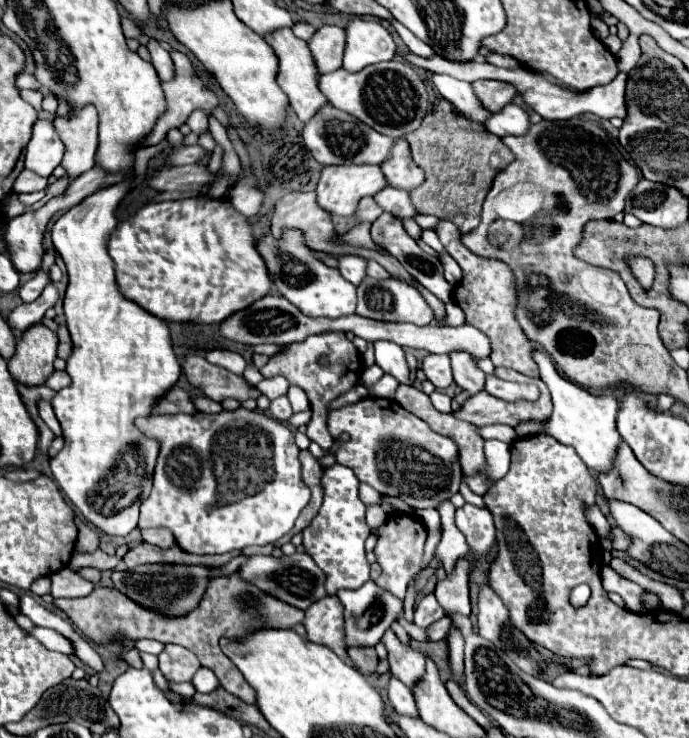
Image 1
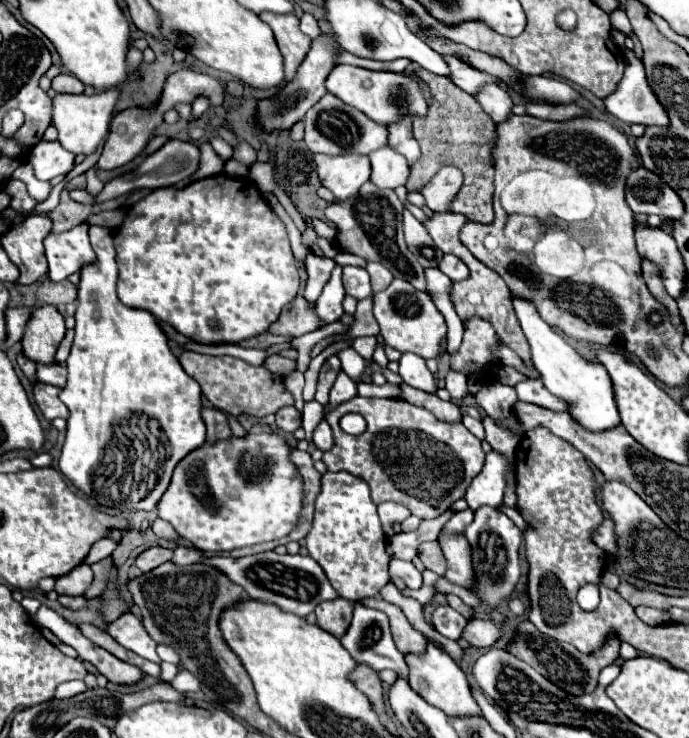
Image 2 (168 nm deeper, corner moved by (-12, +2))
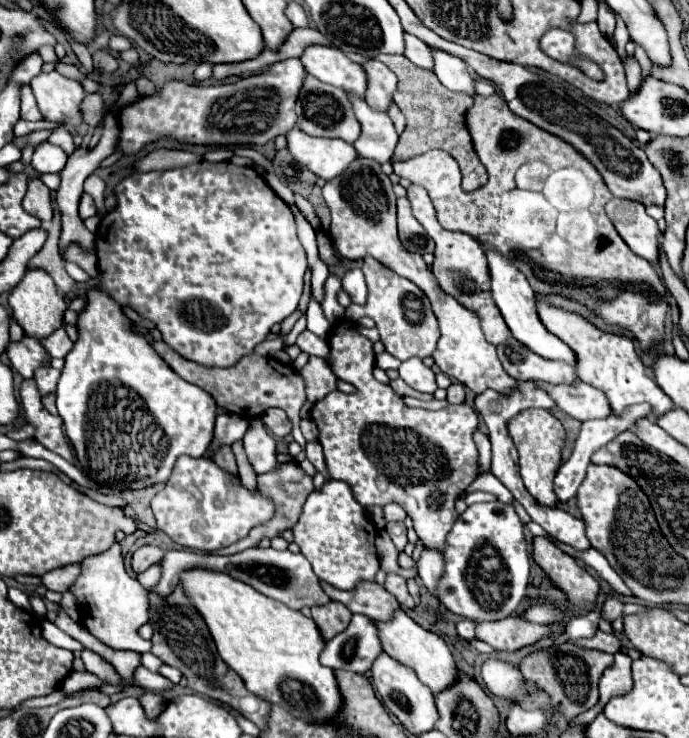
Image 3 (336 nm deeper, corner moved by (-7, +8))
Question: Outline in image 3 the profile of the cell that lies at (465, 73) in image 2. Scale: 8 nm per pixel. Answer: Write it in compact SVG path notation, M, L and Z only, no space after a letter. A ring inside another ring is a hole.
M405 32L403 38L405 38L403 56L407 56L417 66L423 66L423 68L429 68L431 70L431 52L427 50L427 44L423 44L419 38L415 38L409 32Z

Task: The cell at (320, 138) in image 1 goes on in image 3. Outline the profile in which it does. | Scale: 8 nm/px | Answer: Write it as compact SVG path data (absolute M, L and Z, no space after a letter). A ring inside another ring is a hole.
M311 74L305 76L297 104L295 104L295 114L297 114L297 126L305 130L311 136L323 136L323 138L341 138L349 144L353 144L359 138L359 122L351 110L351 104L347 102L347 96L343 90L329 86L325 82L319 82Z

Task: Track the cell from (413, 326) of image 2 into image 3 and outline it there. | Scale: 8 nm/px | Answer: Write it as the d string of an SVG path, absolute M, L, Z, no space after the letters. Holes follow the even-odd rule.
M373 256L363 258L361 270L365 274L365 282L369 288L367 306L351 304L345 312L345 316L351 320L359 320L361 316L373 318L377 324L377 330L381 334L381 342L385 344L385 350L399 360L407 360L411 356L417 356L417 358L429 356L437 346L439 326L435 322L431 302L423 294L423 290L419 290L419 286L415 286L411 280L397 276L393 270L385 268Z

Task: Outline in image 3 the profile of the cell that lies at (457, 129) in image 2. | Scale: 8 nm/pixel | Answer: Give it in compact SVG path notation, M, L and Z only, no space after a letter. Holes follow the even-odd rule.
M379 54L377 58L397 74L399 82L397 82L397 90L393 94L393 100L397 102L397 106L401 108L401 112L407 118L405 132L399 136L395 158L397 160L409 158L409 156L417 156L417 154L439 148L439 150L449 152L457 160L457 164L461 166L463 190L471 192L471 190L477 190L479 186L483 186L487 182L487 172L473 150L473 142L471 142L469 130L465 126L465 112L471 106L473 98L465 92L447 90L435 78L435 74L431 74L431 70L415 66L411 60L407 60L401 54L395 54L395 56Z

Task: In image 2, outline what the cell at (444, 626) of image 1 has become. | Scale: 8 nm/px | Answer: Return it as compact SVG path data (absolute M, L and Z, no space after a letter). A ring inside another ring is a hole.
M468 620L466 628L462 630L462 638L472 646L490 648L500 636L500 628L490 620Z

